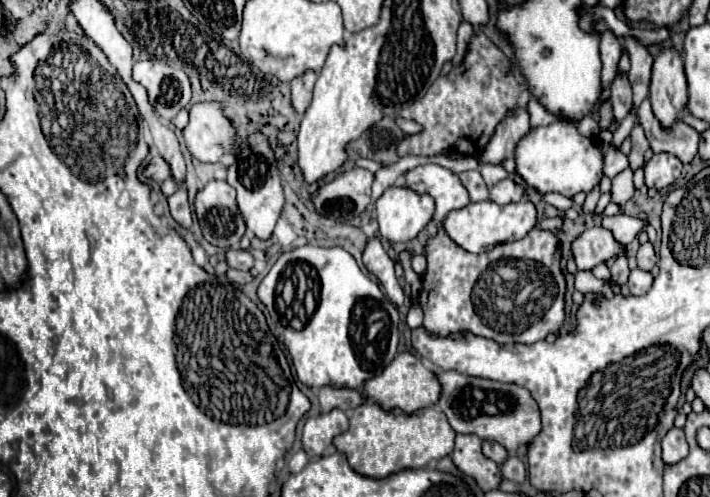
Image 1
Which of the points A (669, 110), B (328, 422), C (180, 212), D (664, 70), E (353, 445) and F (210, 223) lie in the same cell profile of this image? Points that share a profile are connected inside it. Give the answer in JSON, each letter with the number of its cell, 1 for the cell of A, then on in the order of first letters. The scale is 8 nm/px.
{"A":1,"B":2,"C":3,"D":1,"E":4,"F":5}

